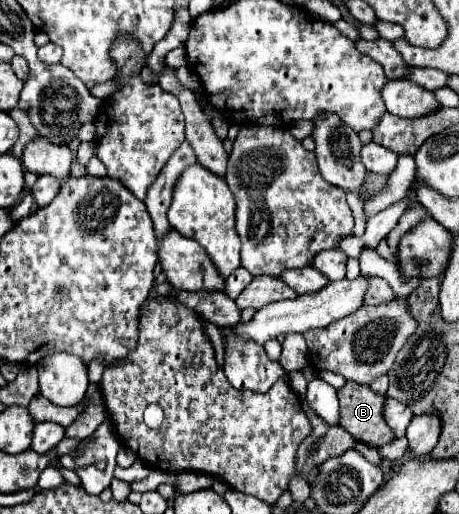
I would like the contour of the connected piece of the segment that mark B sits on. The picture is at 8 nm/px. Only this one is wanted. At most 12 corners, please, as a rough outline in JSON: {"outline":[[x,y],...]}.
{"outline":[[358,382],[338,390],[340,426],[380,448],[394,440],[386,394]]}

